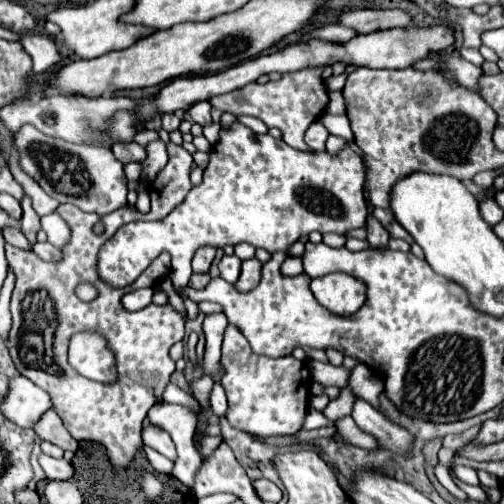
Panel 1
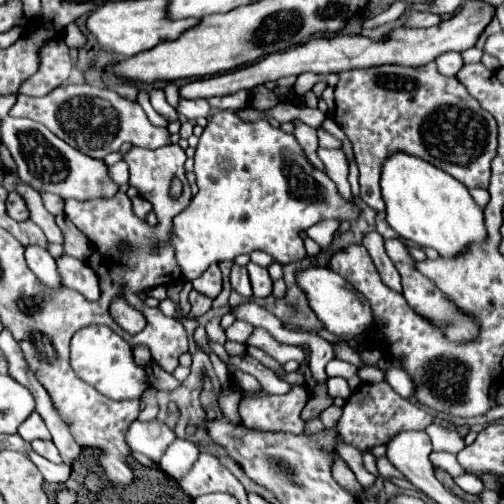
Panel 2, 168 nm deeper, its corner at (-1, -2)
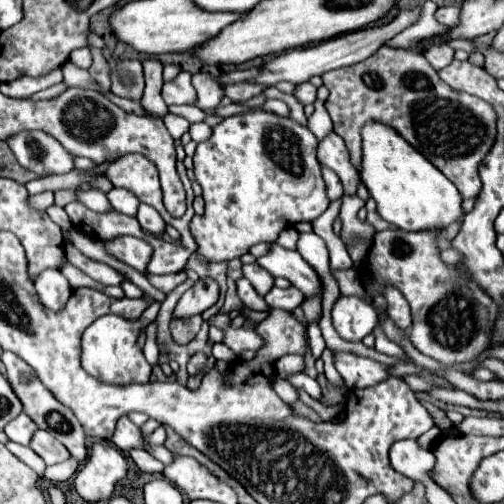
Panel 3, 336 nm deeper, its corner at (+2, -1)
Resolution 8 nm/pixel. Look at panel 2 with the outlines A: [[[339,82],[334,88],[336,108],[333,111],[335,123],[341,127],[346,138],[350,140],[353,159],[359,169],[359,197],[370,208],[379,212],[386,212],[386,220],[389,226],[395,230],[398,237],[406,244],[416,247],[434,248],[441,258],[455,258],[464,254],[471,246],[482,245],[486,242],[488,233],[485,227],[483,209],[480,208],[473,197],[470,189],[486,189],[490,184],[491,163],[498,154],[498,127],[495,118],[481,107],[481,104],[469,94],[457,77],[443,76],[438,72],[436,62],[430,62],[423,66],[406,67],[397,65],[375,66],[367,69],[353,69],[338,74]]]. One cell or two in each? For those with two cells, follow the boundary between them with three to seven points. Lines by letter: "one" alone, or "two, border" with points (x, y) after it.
A: two, border (469, 189), (420, 157), (396, 152), (382, 164), (380, 173), (379, 189), (385, 210)

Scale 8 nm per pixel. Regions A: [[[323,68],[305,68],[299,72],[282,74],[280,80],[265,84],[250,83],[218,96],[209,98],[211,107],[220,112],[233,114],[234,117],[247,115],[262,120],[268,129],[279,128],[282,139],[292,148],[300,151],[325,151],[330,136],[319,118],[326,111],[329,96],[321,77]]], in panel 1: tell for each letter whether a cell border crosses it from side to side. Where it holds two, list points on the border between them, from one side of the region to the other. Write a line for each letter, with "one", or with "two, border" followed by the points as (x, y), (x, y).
A: two, border (318, 120), (304, 132), (303, 136), (303, 140), (312, 150)

